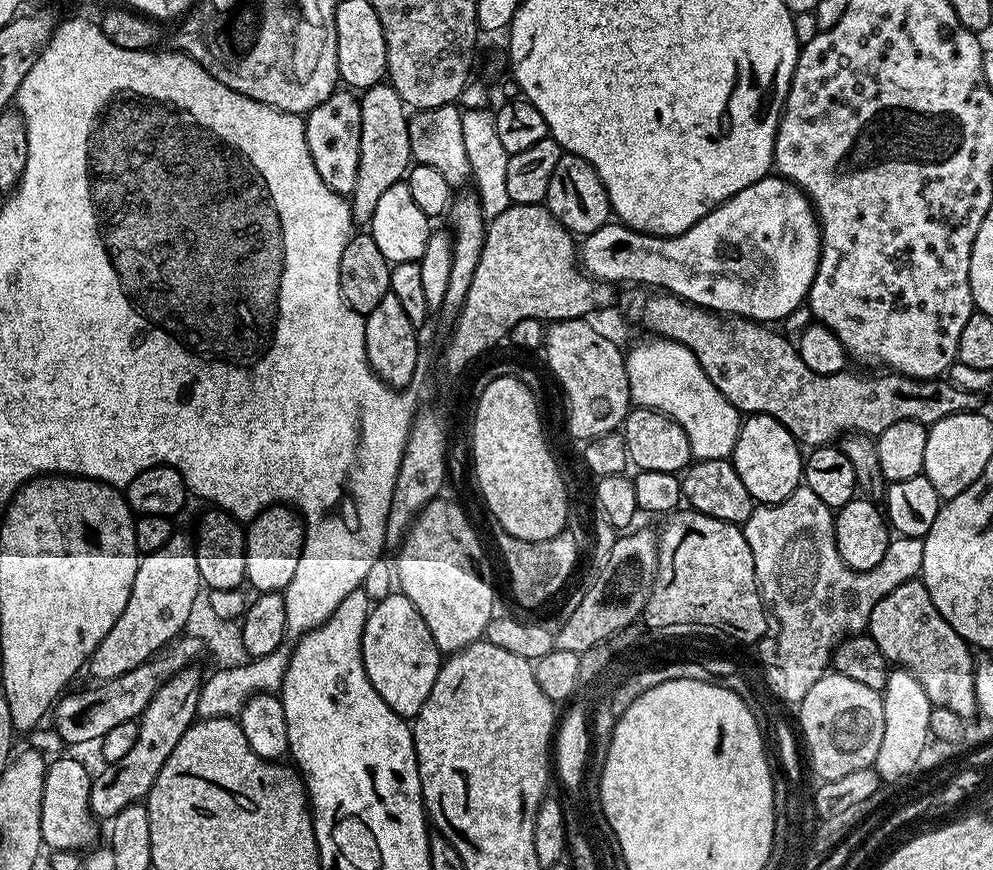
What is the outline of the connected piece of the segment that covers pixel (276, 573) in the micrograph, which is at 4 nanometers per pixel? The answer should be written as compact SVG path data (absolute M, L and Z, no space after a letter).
M273 504L264 512L259 512L246 528L246 580L256 587L257 593L281 592L294 578L298 558L304 545L303 519L291 507Z

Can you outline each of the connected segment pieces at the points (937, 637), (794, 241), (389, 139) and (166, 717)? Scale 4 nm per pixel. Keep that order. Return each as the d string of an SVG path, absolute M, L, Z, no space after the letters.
M923 579L907 580L902 586L898 586L898 590L890 590L890 594L886 594L886 598L882 598L878 606L874 606L866 632L878 644L878 650L888 662L907 668L918 678L918 682L922 682L922 690L926 690L926 698L930 698L932 707L952 710L962 718L977 715L974 698L973 649L968 641L956 633L954 626L950 626L950 622L946 622L946 618L938 614L938 606L934 606Z
M779 174L763 176L756 184L746 186L746 190L738 190L738 194L731 196L726 202L719 204L713 212L704 215L690 230L676 236L652 236L645 232L634 231L619 222L603 224L598 230L583 237L578 248L578 260L581 269L588 275L605 283L619 284L618 282L630 282L638 286L647 286L658 290L668 291L674 296L687 300L690 304L696 304L708 311L716 311L725 315L741 316L744 319L754 320L757 323L774 324L776 320L782 320L796 311L807 301L810 286L816 277L817 262L820 260L820 222L816 218L816 209L812 207L812 201L797 184L791 184Z
M387 82L363 89L358 99L362 110L362 142L358 142L358 174L350 185L350 203L353 225L368 226L372 223L382 193L401 183L413 163L408 129L410 112L398 90Z
M189 666L178 670L163 686L156 691L150 700L150 706L138 721L138 742L118 762L108 764L105 772L95 773L90 790L90 810L93 817L100 822L111 821L118 810L126 810L126 806L139 804L147 797L158 778L158 770L166 766L166 758L178 746L178 738L186 734L186 730L197 719L198 694L202 683L199 667Z

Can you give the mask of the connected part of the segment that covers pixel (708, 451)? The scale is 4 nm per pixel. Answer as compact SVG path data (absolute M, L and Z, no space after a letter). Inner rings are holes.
M652 338L649 344L640 344L626 356L628 365L628 385L632 395L631 403L642 408L653 408L678 422L682 430L686 430L686 438L690 438L692 455L696 460L727 460L731 457L734 446L738 442L738 434L742 423L741 413L734 405L716 389L714 382L706 378L698 358L690 349L673 340Z

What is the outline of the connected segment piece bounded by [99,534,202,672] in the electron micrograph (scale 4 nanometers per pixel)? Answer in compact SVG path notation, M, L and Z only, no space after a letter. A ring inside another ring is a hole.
M174 534L162 550L141 555L138 574L134 574L134 586L130 590L130 602L126 602L126 610L122 610L110 634L102 638L99 651L120 652L120 672L142 666L184 632L190 606L200 589L202 581L193 537Z

